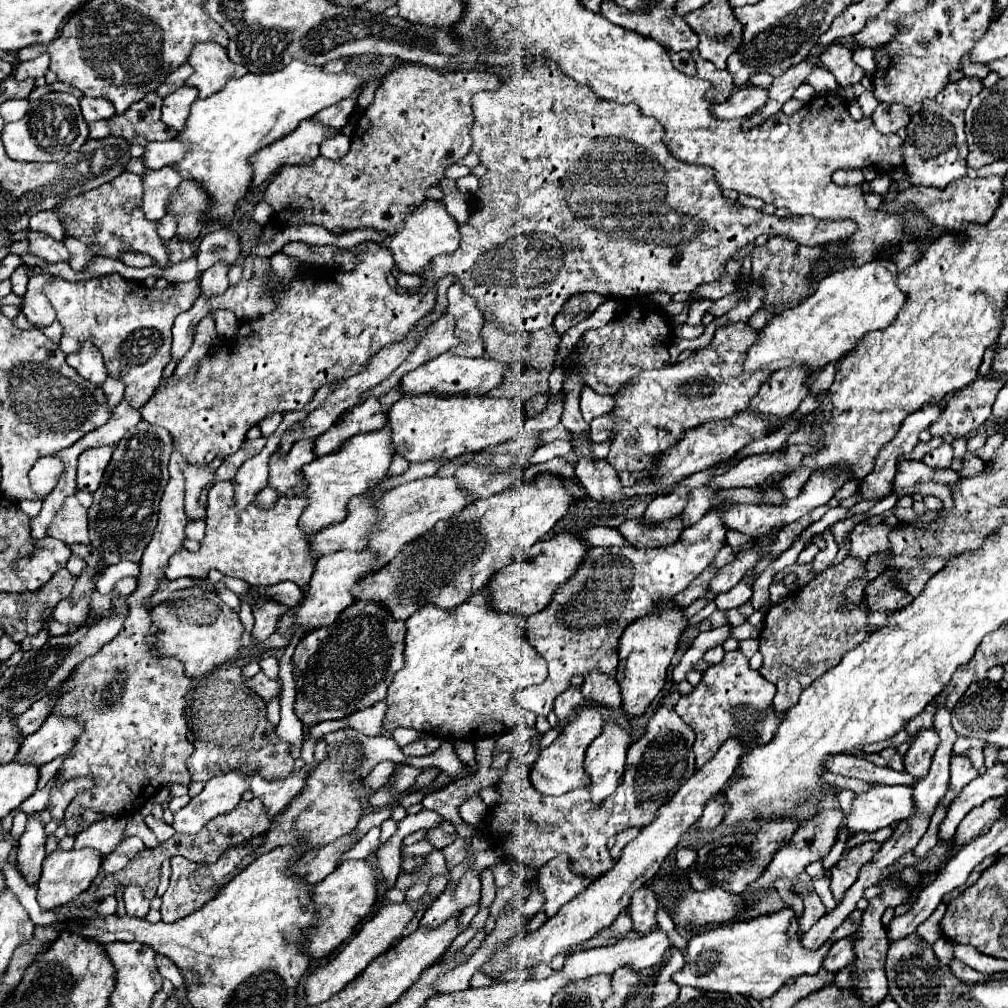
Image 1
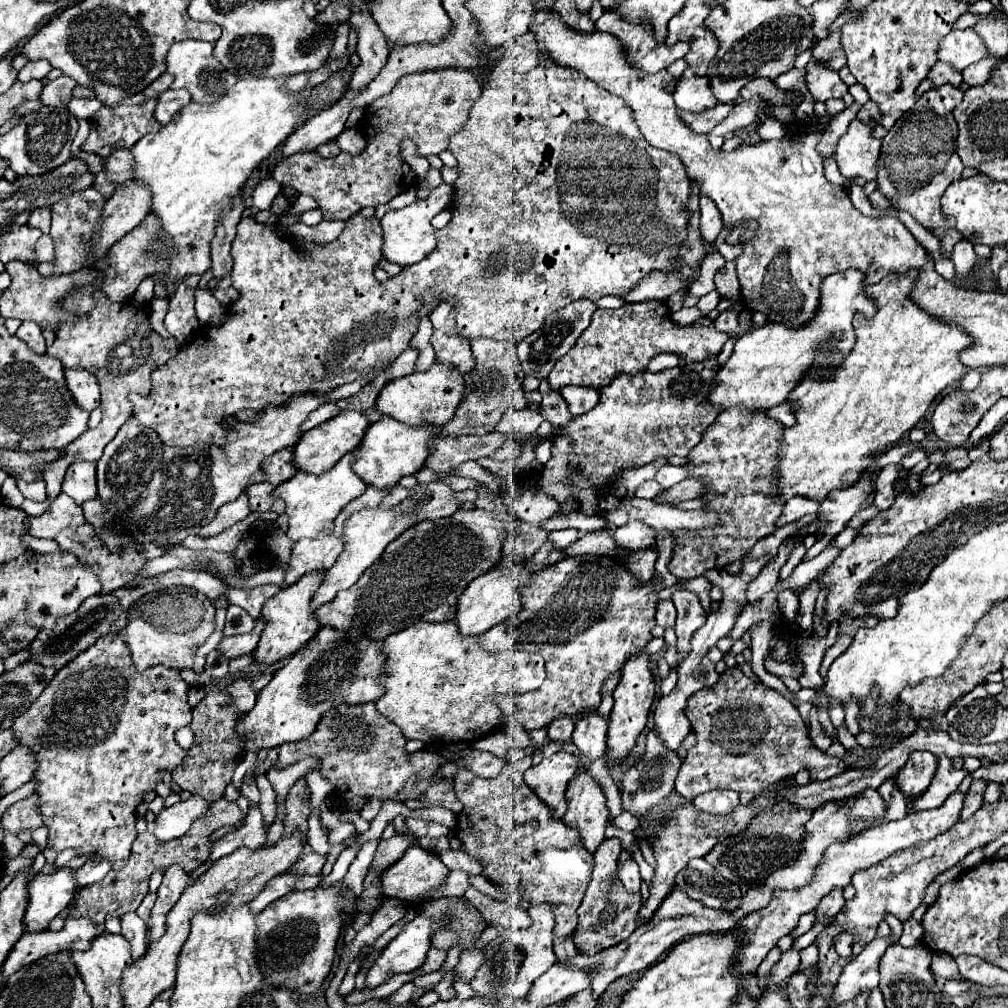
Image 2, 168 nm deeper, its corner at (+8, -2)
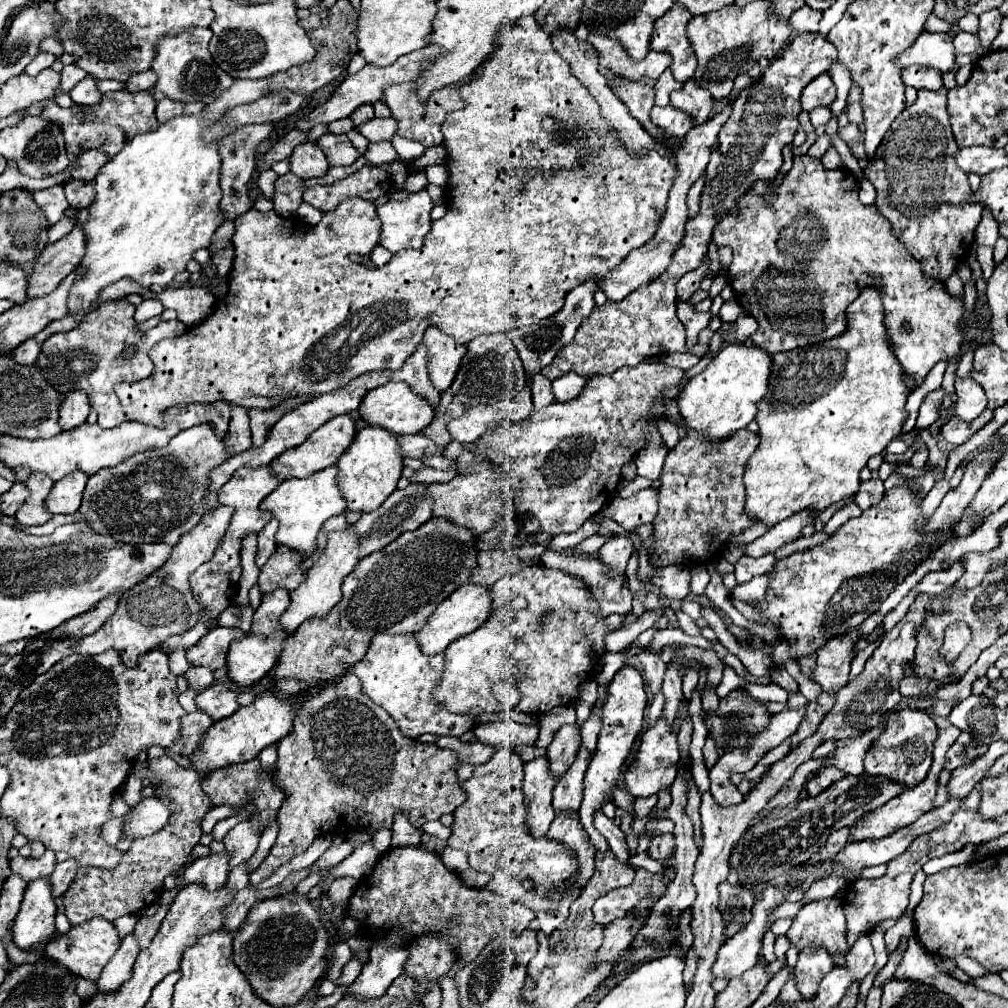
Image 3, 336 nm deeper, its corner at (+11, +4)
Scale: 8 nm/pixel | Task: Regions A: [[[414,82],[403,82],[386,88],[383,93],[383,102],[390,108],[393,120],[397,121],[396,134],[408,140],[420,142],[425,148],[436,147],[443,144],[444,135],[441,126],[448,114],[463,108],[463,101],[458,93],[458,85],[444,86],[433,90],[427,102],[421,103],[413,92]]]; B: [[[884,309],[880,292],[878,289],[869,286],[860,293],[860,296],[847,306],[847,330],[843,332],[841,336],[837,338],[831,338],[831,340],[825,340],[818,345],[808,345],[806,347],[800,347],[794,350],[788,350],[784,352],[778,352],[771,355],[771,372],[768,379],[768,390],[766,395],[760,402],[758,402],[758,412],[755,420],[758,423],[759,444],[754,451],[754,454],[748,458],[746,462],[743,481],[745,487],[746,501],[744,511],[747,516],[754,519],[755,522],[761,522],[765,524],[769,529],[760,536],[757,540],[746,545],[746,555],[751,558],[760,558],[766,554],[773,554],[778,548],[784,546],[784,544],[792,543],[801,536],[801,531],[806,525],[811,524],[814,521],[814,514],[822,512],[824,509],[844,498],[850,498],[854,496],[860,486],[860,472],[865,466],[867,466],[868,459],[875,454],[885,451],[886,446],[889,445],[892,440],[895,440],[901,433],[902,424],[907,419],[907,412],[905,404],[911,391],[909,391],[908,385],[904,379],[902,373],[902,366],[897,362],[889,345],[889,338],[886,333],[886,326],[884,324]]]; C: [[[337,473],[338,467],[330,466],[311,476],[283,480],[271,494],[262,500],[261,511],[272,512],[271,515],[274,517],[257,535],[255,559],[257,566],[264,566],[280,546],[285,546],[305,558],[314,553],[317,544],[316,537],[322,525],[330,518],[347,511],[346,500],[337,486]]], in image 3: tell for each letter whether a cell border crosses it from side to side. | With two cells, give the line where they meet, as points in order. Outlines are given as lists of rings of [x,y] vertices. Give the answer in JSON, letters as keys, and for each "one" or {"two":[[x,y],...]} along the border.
{"A":"one","B":{"two":[[813,514],[809,511],[794,513],[774,524],[769,529]]},"C":{"two":[[274,517],[278,525],[274,537],[277,546]]}}

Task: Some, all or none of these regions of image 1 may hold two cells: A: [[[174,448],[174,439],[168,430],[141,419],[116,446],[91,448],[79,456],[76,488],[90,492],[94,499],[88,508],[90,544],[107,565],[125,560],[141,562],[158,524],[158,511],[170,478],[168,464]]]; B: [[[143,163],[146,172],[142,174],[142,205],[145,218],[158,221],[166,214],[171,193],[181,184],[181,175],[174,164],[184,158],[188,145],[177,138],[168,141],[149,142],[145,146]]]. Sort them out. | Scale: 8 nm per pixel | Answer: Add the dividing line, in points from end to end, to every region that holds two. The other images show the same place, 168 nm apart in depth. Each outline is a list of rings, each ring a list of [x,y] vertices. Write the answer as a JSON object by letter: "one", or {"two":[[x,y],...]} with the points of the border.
{"A":{"two":[[114,446],[101,481],[92,494]]},"B":{"two":[[173,166],[164,165],[156,169],[146,169]]}}

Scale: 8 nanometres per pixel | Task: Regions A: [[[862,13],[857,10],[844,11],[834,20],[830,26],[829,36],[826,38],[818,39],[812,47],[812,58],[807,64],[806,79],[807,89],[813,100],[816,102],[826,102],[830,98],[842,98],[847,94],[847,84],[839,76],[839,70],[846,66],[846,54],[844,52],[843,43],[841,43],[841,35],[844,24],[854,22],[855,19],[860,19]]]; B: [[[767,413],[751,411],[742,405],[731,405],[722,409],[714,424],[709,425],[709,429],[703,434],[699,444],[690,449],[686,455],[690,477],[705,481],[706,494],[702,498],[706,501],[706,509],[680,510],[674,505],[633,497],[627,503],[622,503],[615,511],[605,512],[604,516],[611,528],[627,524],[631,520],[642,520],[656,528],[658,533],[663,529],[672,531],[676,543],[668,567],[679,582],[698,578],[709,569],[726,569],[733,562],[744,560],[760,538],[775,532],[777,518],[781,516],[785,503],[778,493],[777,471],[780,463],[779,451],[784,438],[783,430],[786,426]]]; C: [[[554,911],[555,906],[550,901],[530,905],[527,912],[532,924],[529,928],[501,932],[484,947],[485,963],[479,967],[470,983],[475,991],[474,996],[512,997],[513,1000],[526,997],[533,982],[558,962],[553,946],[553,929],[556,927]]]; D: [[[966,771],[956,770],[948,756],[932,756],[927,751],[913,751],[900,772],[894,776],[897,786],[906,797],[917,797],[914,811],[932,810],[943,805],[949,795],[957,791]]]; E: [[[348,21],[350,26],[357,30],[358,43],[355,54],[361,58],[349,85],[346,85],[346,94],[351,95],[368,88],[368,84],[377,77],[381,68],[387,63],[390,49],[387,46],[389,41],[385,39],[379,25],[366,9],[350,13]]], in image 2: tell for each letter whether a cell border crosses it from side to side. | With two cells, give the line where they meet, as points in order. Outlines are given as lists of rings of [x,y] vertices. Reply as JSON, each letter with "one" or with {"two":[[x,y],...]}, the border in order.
{"A":{"two":[[813,59],[826,62],[837,71]]},"B":{"two":[[706,509],[712,509],[719,514],[719,522],[715,527],[672,531]]},"C":"one","D":{"two":[[938,757],[932,779],[917,797]]},"E":"one"}

